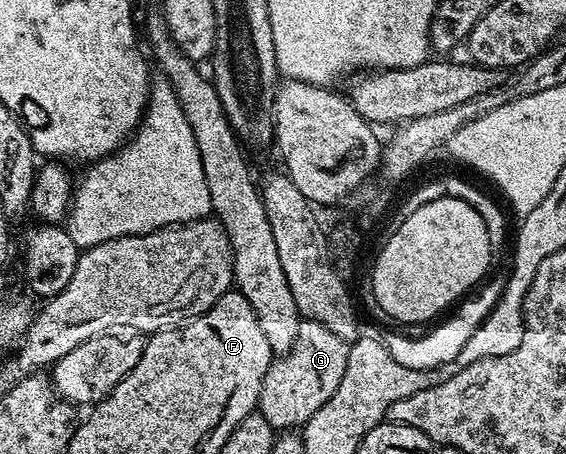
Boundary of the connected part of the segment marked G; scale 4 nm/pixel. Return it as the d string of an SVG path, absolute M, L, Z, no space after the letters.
M303 319L297 329L297 341L293 341L289 353L272 358L261 381L257 414L265 417L279 433L302 428L336 393L346 373L348 346L348 340L329 333L329 329L317 321Z

